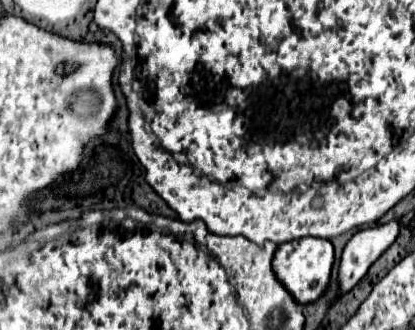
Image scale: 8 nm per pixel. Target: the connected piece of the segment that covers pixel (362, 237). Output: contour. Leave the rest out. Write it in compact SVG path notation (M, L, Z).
M391 220L375 228L359 230L347 242L337 274L339 296L349 292L367 274L367 268L395 242L397 236L399 236L399 222Z

